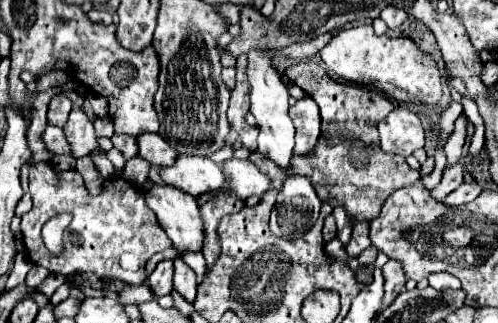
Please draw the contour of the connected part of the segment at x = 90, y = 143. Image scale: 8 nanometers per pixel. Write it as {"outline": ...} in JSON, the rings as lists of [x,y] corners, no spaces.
{"outline":[[[73,106],[71,114],[69,114],[69,122],[63,126],[63,132],[67,136],[67,140],[71,142],[73,148],[73,158],[81,158],[87,156],[93,148],[97,148],[97,140],[95,140],[95,130],[93,130],[93,122],[87,118],[87,114]]]}

